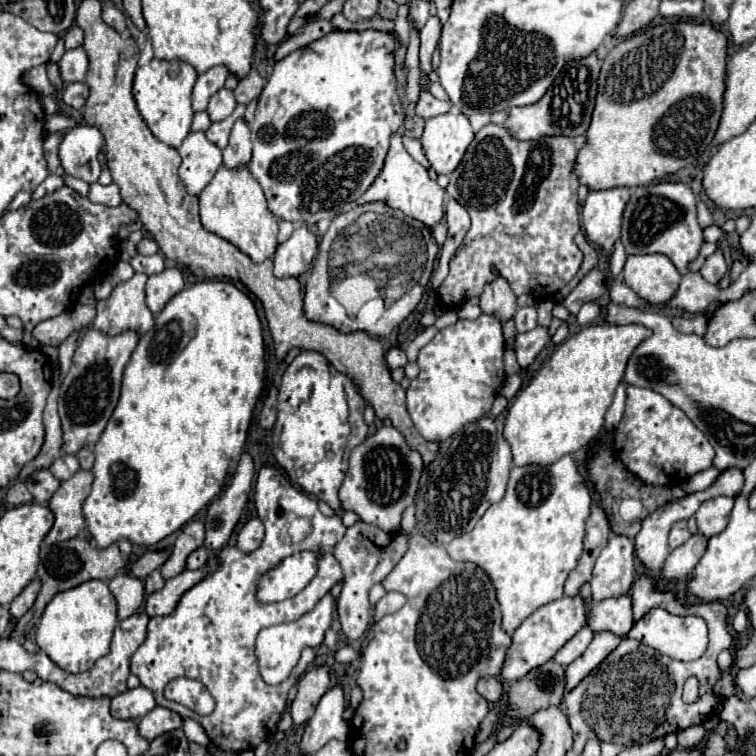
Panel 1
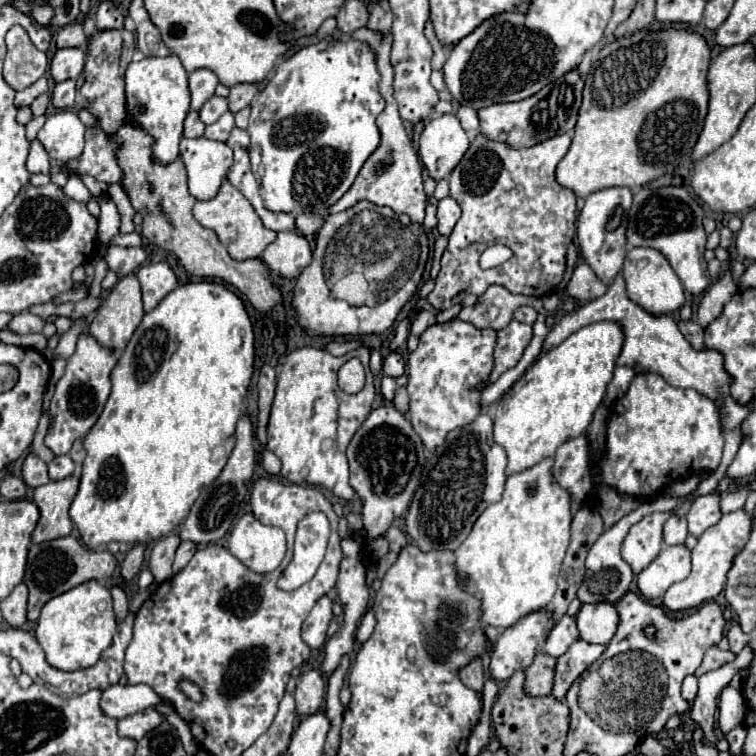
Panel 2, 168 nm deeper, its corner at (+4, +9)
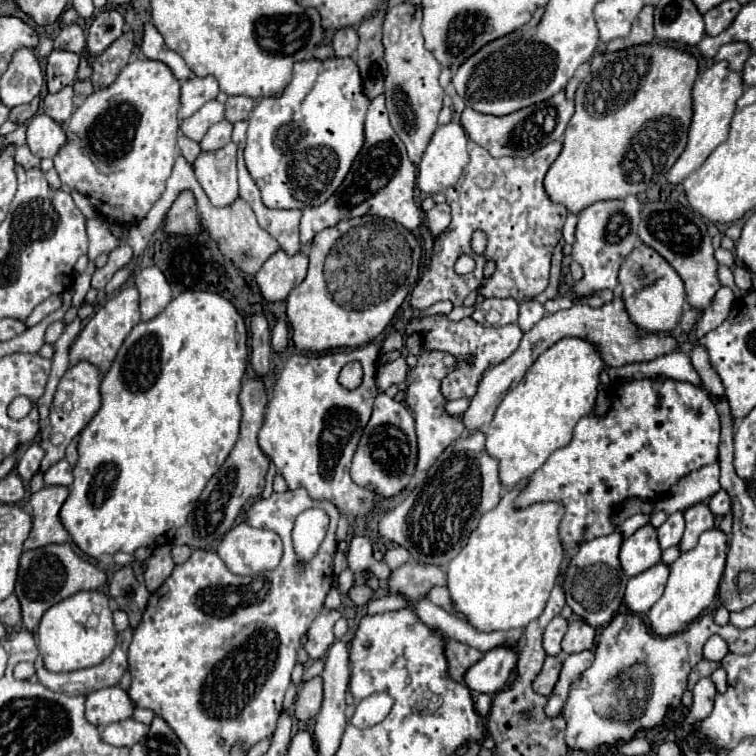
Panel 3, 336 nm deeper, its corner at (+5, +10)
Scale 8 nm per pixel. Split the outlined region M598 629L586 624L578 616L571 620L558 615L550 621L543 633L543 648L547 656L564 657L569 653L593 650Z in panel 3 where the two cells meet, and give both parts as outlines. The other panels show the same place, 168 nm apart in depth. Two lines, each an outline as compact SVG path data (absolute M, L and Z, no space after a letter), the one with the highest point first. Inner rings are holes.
M558 615L550 621L543 633L543 648L547 656L564 657L562 640L566 635L570 620Z
M578 616L572 617L562 640L562 651L564 655L569 653L580 653L585 650L593 650L598 638L598 629L586 624L586 621Z

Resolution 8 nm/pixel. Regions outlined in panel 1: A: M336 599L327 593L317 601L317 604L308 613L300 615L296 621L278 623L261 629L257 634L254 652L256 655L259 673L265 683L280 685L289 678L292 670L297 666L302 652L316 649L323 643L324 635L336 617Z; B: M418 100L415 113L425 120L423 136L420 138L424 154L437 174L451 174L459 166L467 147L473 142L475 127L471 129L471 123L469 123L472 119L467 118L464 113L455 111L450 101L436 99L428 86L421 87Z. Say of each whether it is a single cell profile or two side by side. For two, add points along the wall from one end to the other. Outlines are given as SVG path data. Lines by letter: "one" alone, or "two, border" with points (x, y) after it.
A: one
B: two, border (452, 109), (438, 114), (425, 120)

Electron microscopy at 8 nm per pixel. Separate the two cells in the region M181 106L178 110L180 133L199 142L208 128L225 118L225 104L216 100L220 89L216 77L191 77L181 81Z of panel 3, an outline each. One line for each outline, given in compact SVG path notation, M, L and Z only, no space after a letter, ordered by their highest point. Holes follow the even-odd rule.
M191 74L191 77L181 81L181 106L178 110L178 120L188 119L203 107L207 101L212 101L218 96L220 89L216 77L206 76L197 77Z
M216 99L207 101L194 115L183 119L180 124L180 133L189 137L190 140L199 142L205 137L208 128L219 123L225 118L225 104Z

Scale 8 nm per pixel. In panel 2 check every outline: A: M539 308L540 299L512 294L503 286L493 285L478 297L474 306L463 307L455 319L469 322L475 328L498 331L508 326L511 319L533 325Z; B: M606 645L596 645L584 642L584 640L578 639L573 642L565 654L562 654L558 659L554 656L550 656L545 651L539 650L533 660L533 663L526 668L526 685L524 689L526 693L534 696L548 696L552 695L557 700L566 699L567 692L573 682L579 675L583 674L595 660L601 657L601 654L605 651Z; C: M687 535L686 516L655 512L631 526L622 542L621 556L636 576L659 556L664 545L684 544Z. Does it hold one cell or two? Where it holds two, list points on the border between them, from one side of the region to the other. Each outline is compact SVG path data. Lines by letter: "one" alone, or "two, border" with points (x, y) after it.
A: two, border (538, 308), (535, 305), (522, 305), (514, 313), (514, 318)
B: two, border (557, 659), (553, 676), (552, 694)
C: two, border (672, 515), (662, 525), (661, 532), (664, 544)

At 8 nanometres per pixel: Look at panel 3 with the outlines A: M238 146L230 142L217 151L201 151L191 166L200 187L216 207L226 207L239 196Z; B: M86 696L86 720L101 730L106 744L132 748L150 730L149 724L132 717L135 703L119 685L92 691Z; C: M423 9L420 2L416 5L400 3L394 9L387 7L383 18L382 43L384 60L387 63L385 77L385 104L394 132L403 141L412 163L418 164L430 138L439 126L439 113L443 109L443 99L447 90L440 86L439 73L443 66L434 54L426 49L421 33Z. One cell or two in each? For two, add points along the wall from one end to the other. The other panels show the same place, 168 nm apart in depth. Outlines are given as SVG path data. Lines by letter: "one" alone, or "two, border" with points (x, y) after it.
A: one
B: two, border (131, 717), (110, 722), (101, 730)
C: one

